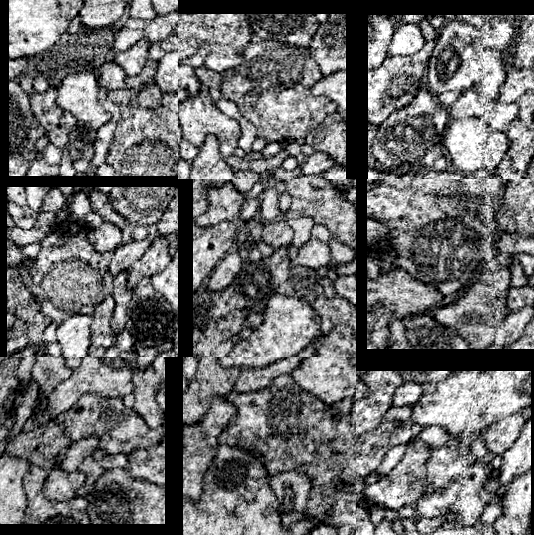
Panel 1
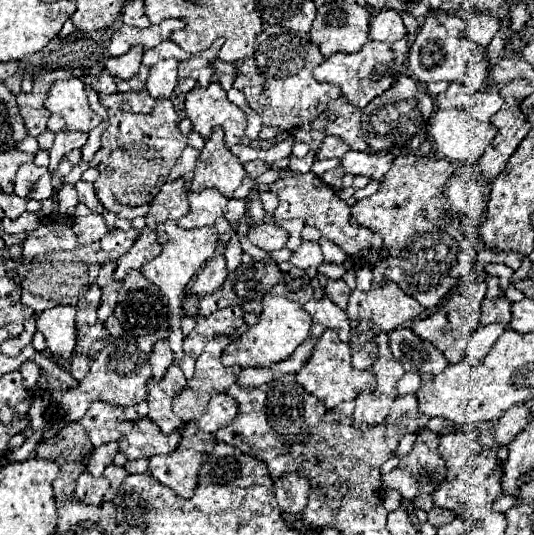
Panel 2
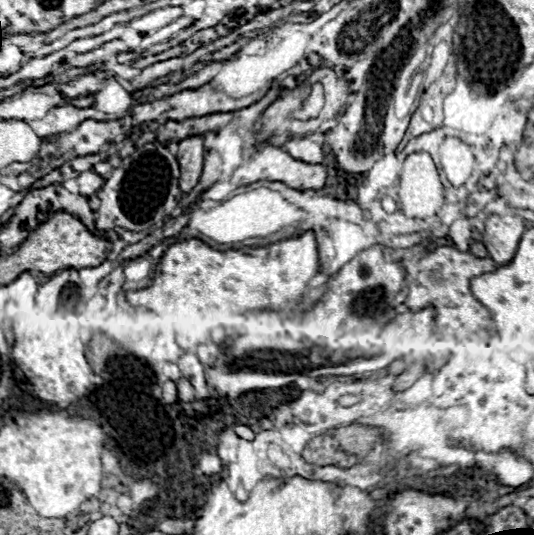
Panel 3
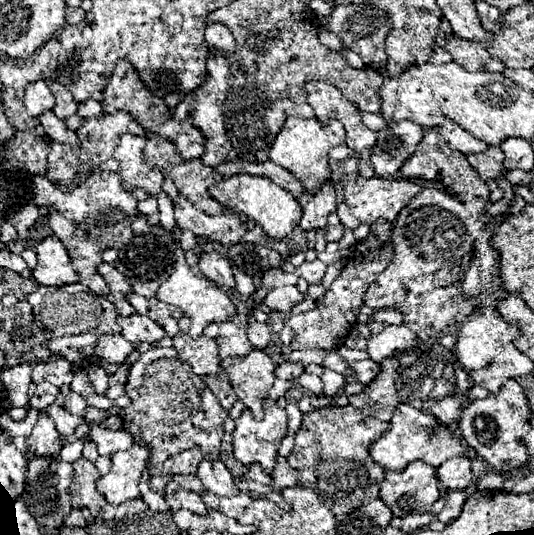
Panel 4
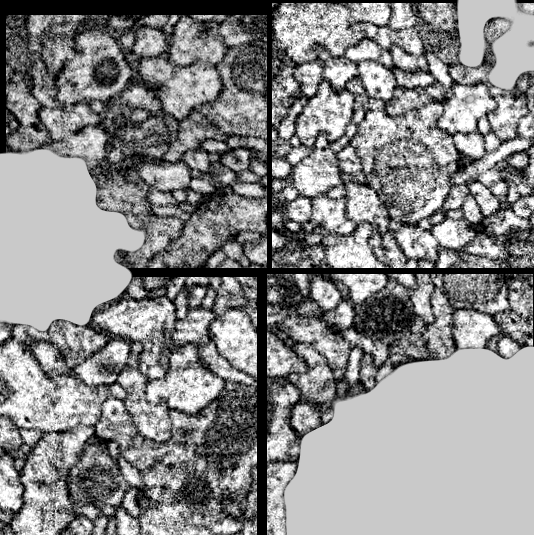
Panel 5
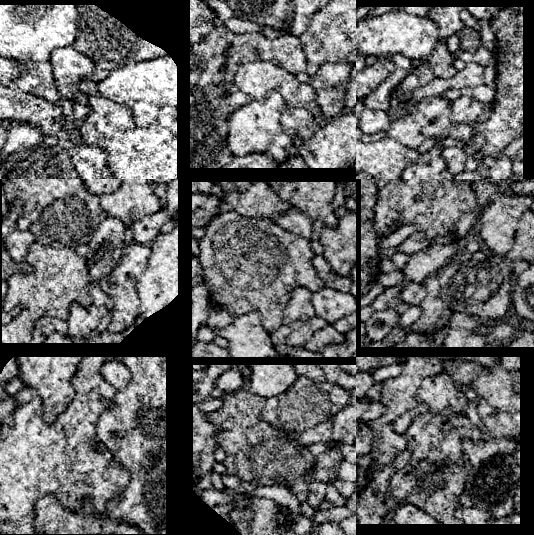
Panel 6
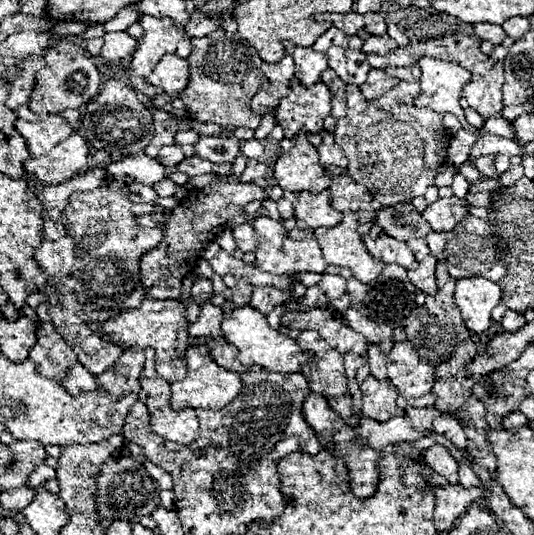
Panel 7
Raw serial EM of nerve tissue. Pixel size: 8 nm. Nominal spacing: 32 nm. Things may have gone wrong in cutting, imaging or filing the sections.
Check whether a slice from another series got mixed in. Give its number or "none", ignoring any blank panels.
3

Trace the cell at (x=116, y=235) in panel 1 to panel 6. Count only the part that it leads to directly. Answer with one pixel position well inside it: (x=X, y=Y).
(x=348, y=425)

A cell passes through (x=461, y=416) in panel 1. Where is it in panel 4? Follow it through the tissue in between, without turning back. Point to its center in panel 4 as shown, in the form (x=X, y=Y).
(x=490, y=106)

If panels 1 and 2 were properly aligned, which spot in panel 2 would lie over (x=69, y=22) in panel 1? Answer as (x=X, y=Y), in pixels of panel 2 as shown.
(x=58, y=28)

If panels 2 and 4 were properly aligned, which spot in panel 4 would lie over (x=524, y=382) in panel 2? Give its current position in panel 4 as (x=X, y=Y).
(x=490, y=92)

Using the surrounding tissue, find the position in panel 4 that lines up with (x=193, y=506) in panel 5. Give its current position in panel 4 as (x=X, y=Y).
(x=257, y=26)

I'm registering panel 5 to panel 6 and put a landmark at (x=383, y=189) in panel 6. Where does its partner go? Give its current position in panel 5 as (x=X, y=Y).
(x=144, y=256)

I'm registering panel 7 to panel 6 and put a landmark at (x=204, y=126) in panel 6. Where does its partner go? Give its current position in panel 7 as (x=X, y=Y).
(x=250, y=417)

